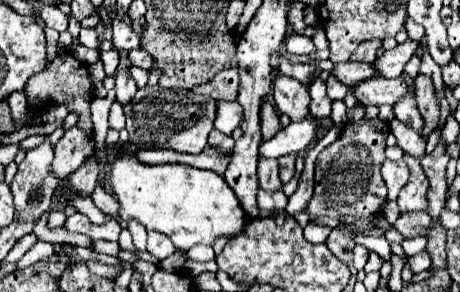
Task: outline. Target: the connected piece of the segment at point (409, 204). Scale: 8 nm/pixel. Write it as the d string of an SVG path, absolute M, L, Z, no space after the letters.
M404 155L406 165L410 167L410 181L408 185L402 189L402 193L398 195L398 207L400 213L410 213L410 211L426 211L428 209L428 179L426 173L420 165L418 159Z

